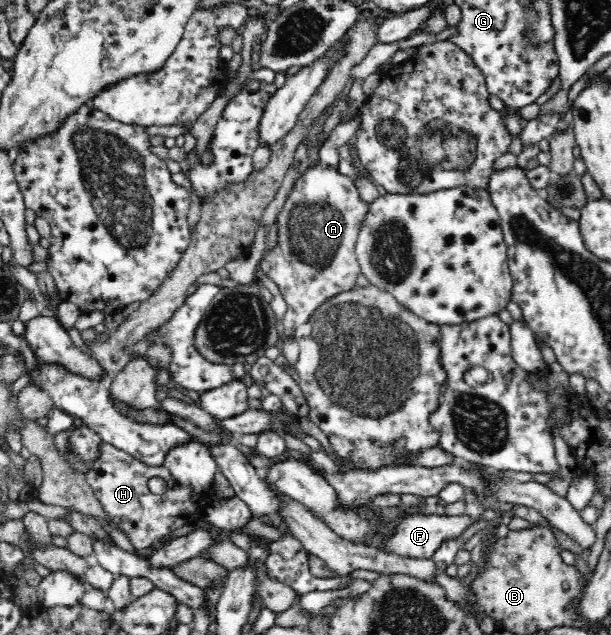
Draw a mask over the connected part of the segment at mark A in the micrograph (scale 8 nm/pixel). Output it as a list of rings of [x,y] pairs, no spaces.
[[[316,162],[312,169],[302,174],[304,179],[297,179],[287,200],[277,217],[277,245],[267,251],[259,261],[258,269],[262,275],[270,278],[280,290],[287,310],[281,323],[284,324],[285,335],[293,335],[297,326],[308,323],[310,316],[325,301],[339,293],[357,287],[356,277],[360,275],[360,264],[355,255],[357,237],[369,211],[369,204],[362,199],[352,178],[340,173],[338,168],[323,167]]]

